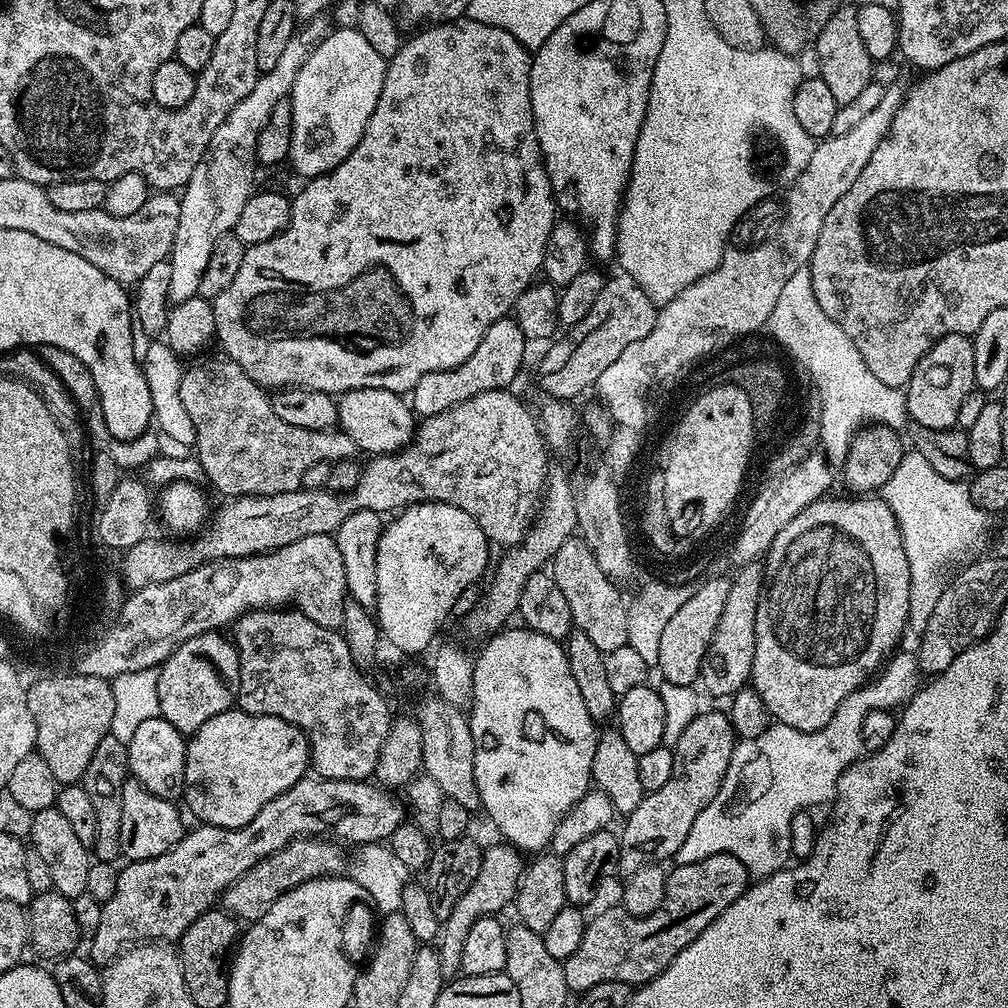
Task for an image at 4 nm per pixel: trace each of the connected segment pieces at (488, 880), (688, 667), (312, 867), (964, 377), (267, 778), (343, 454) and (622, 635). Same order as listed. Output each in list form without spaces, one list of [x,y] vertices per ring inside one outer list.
[[[499,842],[493,848],[485,847],[480,857],[478,878],[470,882],[470,890],[458,898],[454,910],[450,910],[450,918],[446,918],[440,926],[440,935],[434,947],[438,954],[438,962],[442,965],[445,978],[452,978],[460,972],[462,962],[462,946],[466,942],[466,934],[470,934],[470,926],[483,916],[496,916],[504,907],[511,905],[516,898],[516,887],[526,867],[526,860],[517,849],[507,842]]]
[[[727,575],[703,579],[693,595],[673,615],[663,627],[659,639],[658,662],[656,668],[663,679],[677,686],[693,687],[699,681],[700,671],[708,653],[714,630],[718,630],[718,618],[726,607],[726,594],[730,594],[731,579]]]
[[[301,838],[292,840],[282,850],[270,854],[262,862],[258,862],[242,878],[238,878],[222,893],[222,908],[229,916],[236,917],[240,922],[251,922],[262,918],[274,902],[282,894],[286,894],[294,886],[302,882],[310,882],[319,876],[338,876],[345,871],[345,849],[337,843],[329,842],[324,838]]]
[[[958,334],[943,336],[914,366],[914,374],[906,385],[906,416],[913,425],[926,426],[930,430],[946,430],[957,427],[960,416],[960,407],[964,399],[976,388],[974,378],[974,346],[971,339]]]
[[[229,710],[222,714],[214,714],[214,718],[210,718],[210,722],[206,722],[206,726],[202,726],[196,732],[191,733],[190,739],[186,744],[186,770],[184,771],[184,794],[182,800],[183,803],[188,803],[189,810],[197,816],[197,821],[200,824],[213,824],[223,828],[241,828],[246,826],[246,822],[250,822],[250,818],[254,818],[254,814],[258,814],[258,810],[262,810],[262,806],[266,806],[266,802],[278,798],[278,794],[290,790],[290,786],[294,786],[294,782],[304,779],[309,768],[308,739],[301,728],[277,716],[252,716],[249,712]]]
[[[217,354],[187,365],[180,383],[182,406],[194,422],[194,456],[204,471],[204,480],[212,483],[224,498],[269,496],[295,492],[302,474],[314,462],[350,460],[358,449],[350,434],[327,428],[302,430],[290,426],[274,414],[269,393],[255,384],[228,356]]]
[[[569,538],[553,554],[550,561],[550,571],[554,582],[558,582],[558,590],[570,605],[570,614],[575,631],[586,634],[598,650],[610,653],[626,646],[627,640],[627,610],[626,600],[620,597],[620,592],[614,581],[598,566],[598,558],[590,550],[583,538]]]

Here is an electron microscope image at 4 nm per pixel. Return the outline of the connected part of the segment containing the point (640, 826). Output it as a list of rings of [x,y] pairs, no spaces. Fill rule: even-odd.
[[[697,711],[693,715],[689,726],[683,730],[676,746],[672,748],[674,771],[666,786],[647,793],[635,810],[627,813],[625,820],[628,821],[624,829],[619,829],[618,868],[625,877],[634,874],[634,870],[642,870],[642,866],[660,864],[675,857],[678,846],[682,846],[682,842],[686,842],[686,834],[690,834],[690,826],[694,826],[694,818],[698,818],[698,814],[710,806],[710,798],[718,794],[722,778],[726,778],[726,766],[730,766],[730,754],[737,739],[727,711]]]

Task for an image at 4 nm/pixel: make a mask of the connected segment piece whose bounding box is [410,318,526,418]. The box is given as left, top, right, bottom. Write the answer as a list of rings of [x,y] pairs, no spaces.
[[[505,318],[494,322],[490,330],[486,330],[486,338],[478,342],[474,354],[462,362],[462,366],[422,374],[410,393],[410,407],[417,417],[423,418],[442,414],[478,394],[486,394],[490,390],[507,389],[516,380],[520,367],[524,364],[524,347],[526,341],[515,318]]]

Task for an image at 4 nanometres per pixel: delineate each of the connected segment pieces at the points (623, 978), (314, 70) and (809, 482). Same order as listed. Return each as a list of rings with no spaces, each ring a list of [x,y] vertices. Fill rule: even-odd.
[[[714,854],[702,862],[676,864],[673,869],[668,872],[662,906],[654,914],[632,916],[626,909],[613,906],[588,920],[578,950],[562,961],[569,993],[579,994],[602,982],[650,983],[730,902],[742,898],[750,883],[746,866],[730,854]]]
[[[336,28],[329,31],[314,51],[310,54],[310,58],[306,58],[306,62],[302,66],[302,70],[298,70],[298,78],[294,78],[294,86],[292,87],[292,133],[290,134],[290,148],[288,150],[287,163],[292,164],[292,168],[298,175],[303,178],[311,178],[313,176],[324,176],[327,172],[333,172],[335,168],[344,161],[354,150],[354,146],[358,146],[358,142],[363,138],[366,130],[366,122],[370,122],[370,114],[374,114],[374,110],[378,106],[378,94],[382,94],[382,82],[384,81],[384,70],[386,67],[385,57],[378,54],[378,50],[374,50],[374,46],[370,46],[370,42],[366,42],[366,38],[362,38],[362,34],[355,28]]]
[[[814,450],[791,472],[777,475],[777,480],[764,484],[756,492],[752,505],[744,512],[744,521],[740,524],[740,533],[732,544],[733,565],[748,564],[751,560],[760,560],[767,556],[774,538],[782,531],[782,526],[787,526],[791,520],[806,506],[813,504],[815,500],[823,500],[829,495],[828,487],[832,484],[833,465],[829,464],[823,451]]]

